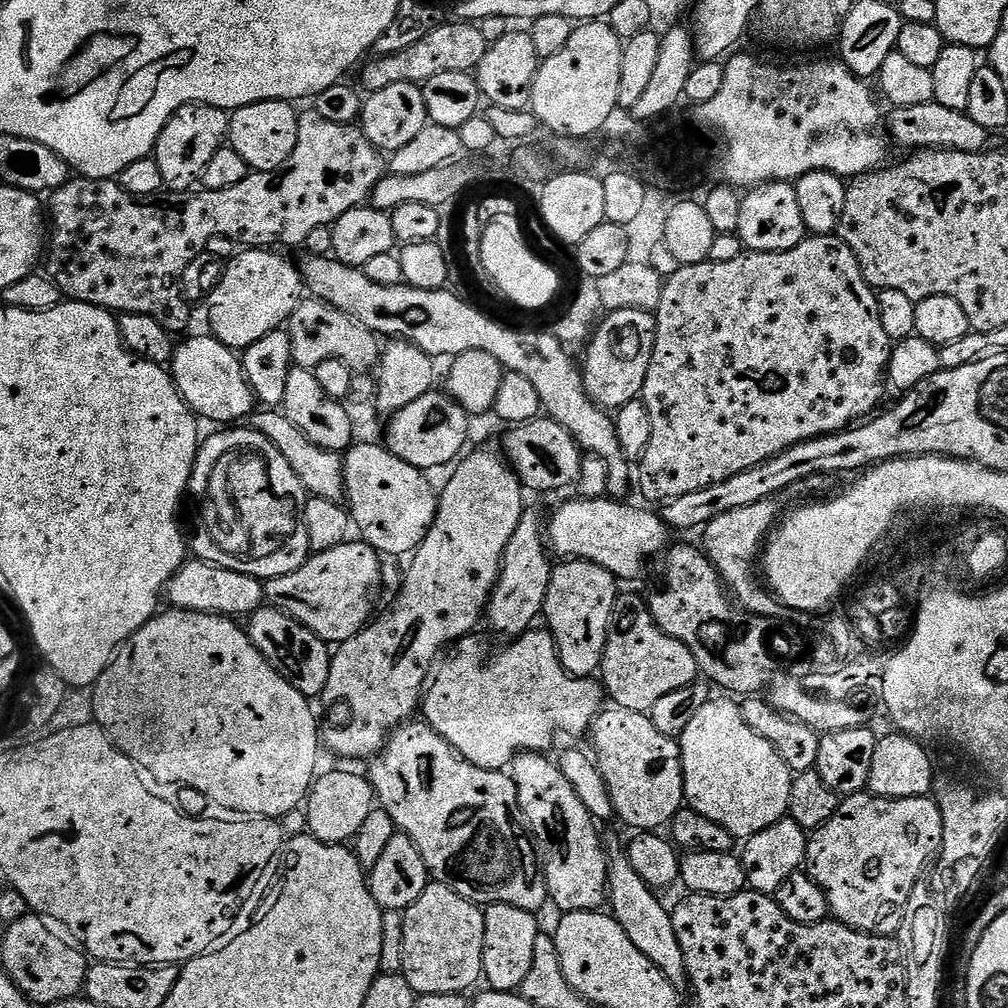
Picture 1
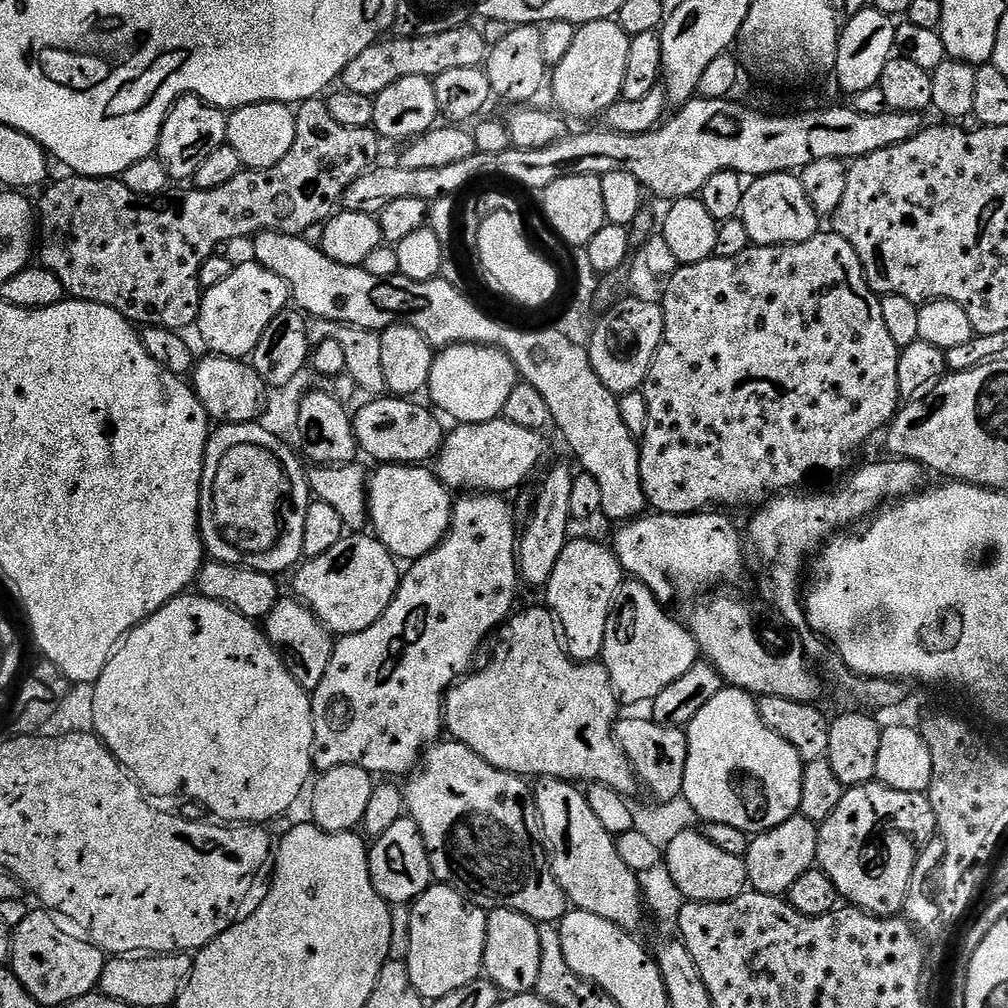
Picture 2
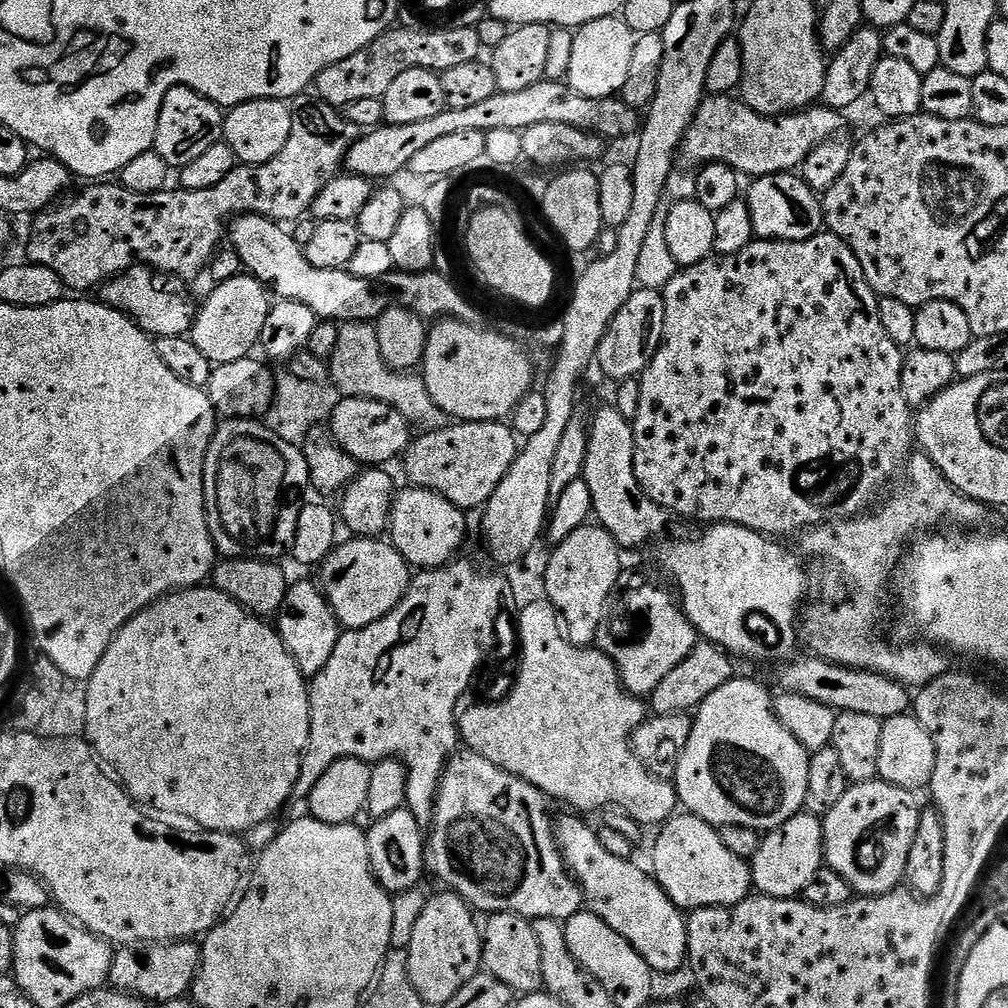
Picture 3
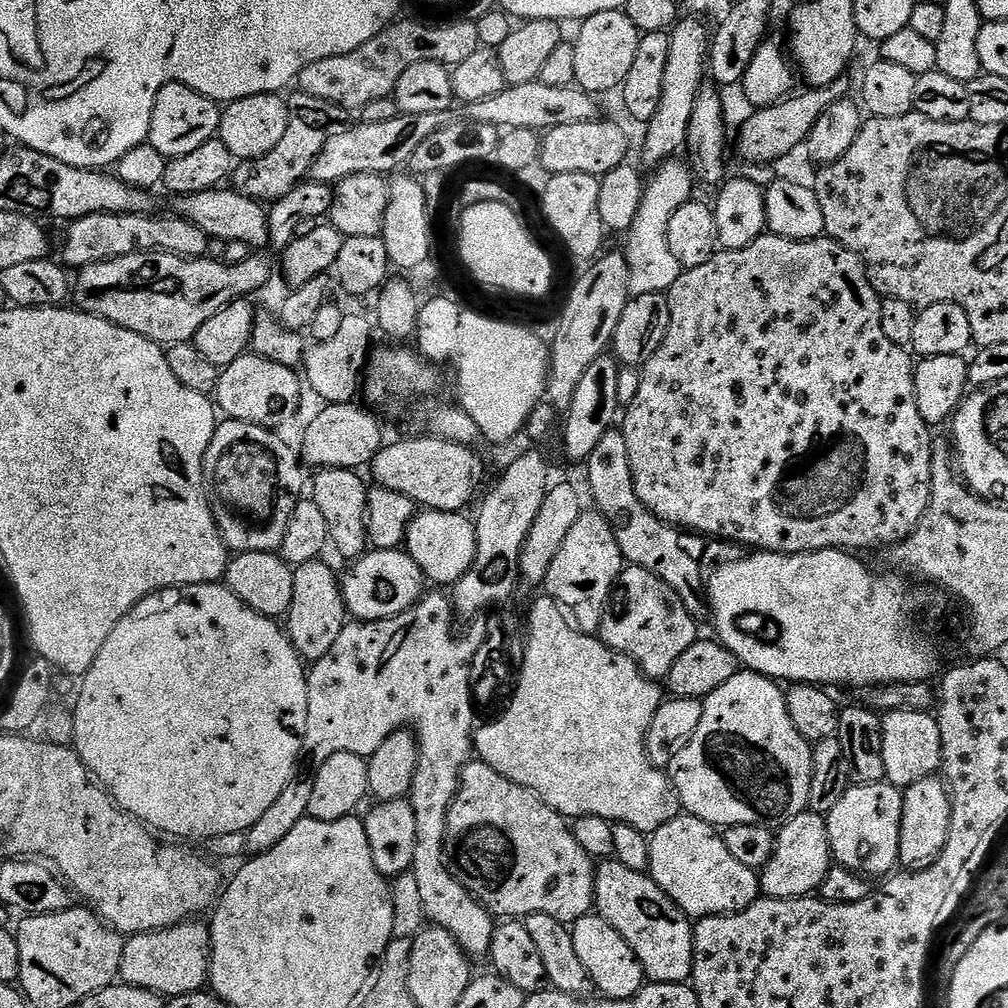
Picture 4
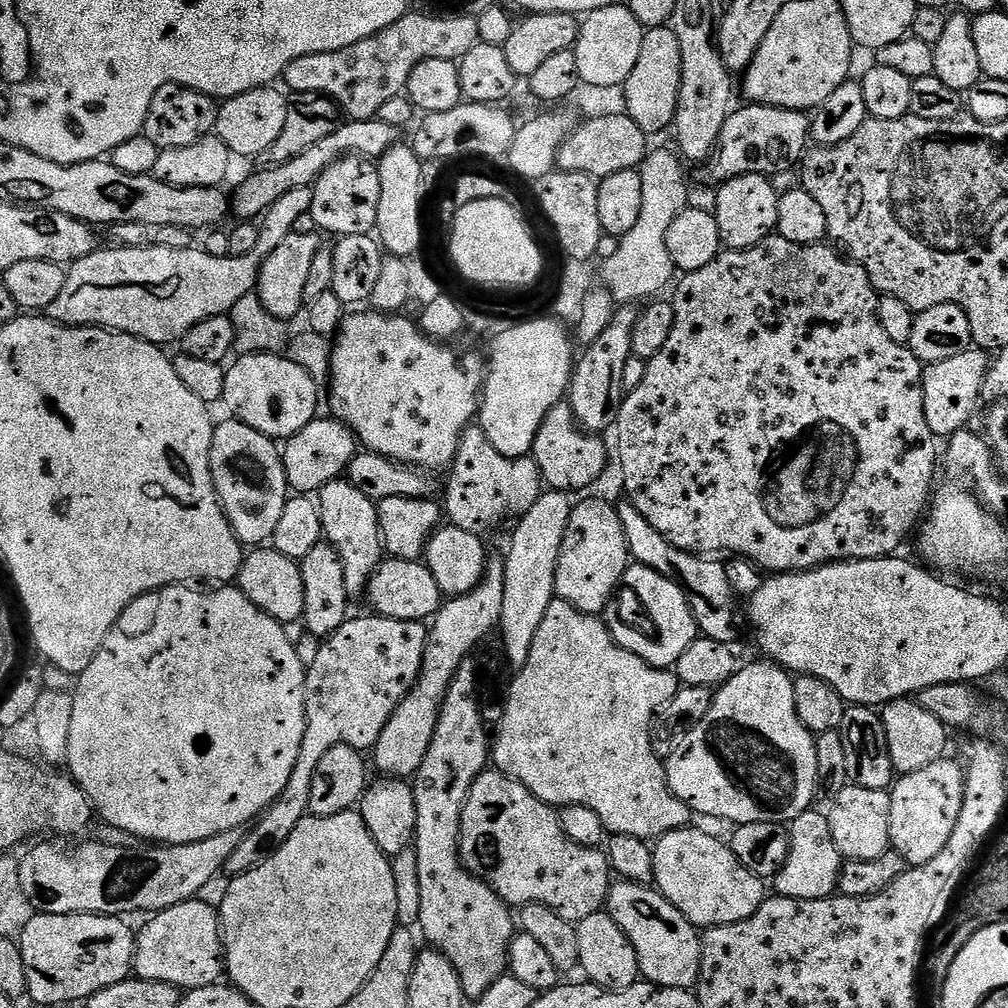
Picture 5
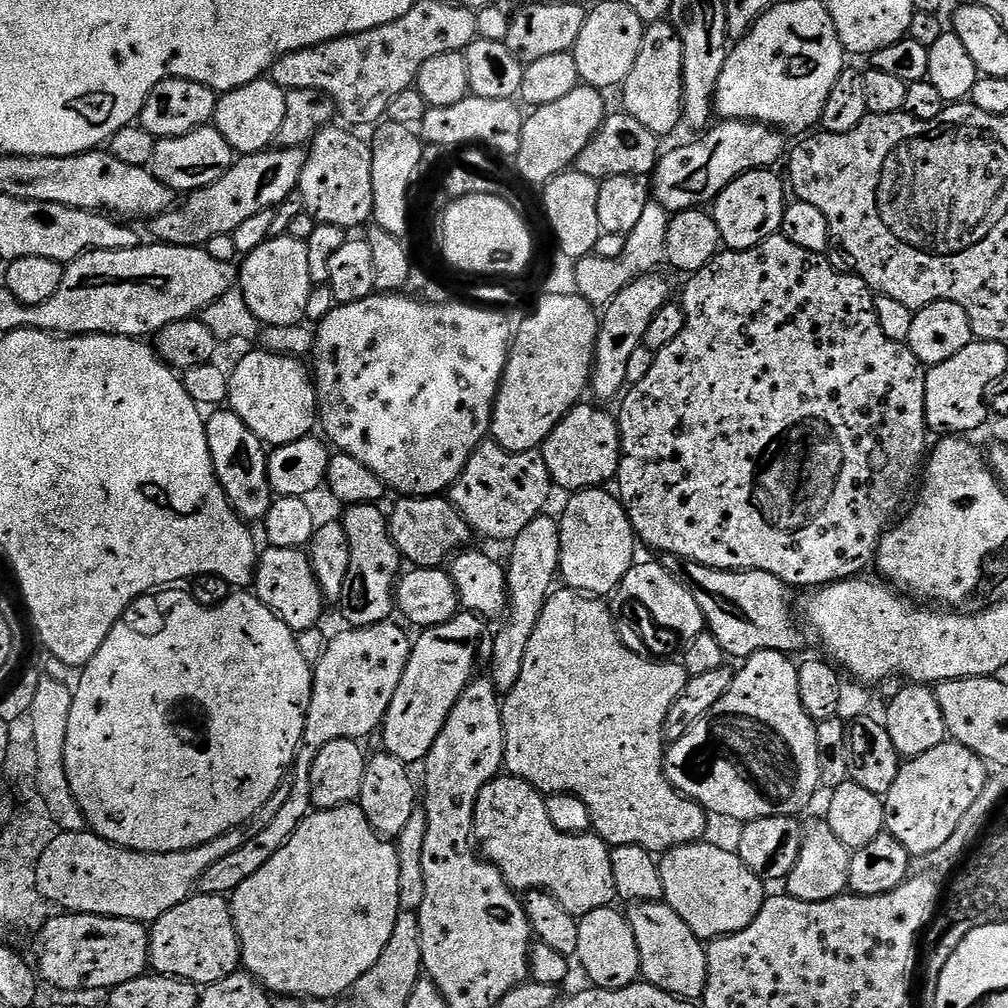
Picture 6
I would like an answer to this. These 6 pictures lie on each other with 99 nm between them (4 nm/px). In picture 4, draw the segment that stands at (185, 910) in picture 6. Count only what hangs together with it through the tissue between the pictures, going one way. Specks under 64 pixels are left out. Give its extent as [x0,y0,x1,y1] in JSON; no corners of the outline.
[119,918,212,998]

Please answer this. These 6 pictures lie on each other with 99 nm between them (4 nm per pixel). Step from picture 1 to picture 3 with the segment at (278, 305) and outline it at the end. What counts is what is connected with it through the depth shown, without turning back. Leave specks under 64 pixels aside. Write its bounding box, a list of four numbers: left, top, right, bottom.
[190,274,269,366]

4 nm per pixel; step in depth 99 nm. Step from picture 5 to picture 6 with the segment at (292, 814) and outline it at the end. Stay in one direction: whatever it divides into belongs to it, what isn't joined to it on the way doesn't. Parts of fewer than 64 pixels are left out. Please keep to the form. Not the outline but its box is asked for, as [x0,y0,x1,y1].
[198,622,413,897]

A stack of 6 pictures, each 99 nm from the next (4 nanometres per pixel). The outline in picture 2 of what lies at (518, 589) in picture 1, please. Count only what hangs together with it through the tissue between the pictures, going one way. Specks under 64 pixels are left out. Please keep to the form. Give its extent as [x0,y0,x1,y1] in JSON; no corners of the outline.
[518,464,574,589]

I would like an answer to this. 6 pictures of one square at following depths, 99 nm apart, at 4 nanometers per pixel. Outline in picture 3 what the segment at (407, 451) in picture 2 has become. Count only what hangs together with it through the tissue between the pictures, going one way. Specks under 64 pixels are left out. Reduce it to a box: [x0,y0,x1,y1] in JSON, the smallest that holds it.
[330,396,410,466]

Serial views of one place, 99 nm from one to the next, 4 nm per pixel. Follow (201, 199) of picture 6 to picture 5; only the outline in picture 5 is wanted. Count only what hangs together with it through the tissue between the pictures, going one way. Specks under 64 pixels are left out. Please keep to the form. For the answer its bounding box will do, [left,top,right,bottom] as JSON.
[234,118,398,222]

